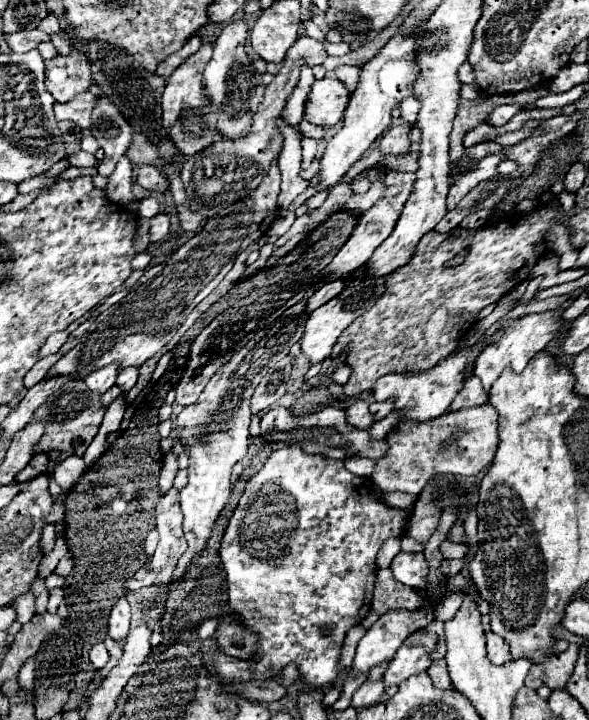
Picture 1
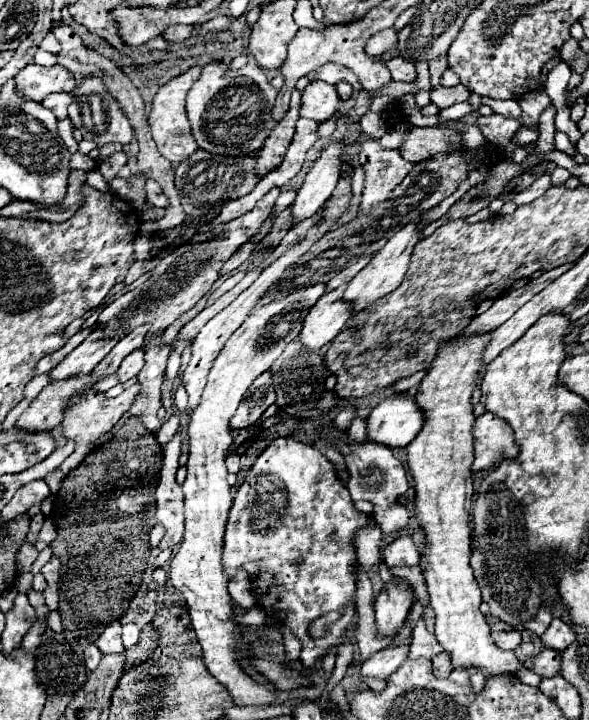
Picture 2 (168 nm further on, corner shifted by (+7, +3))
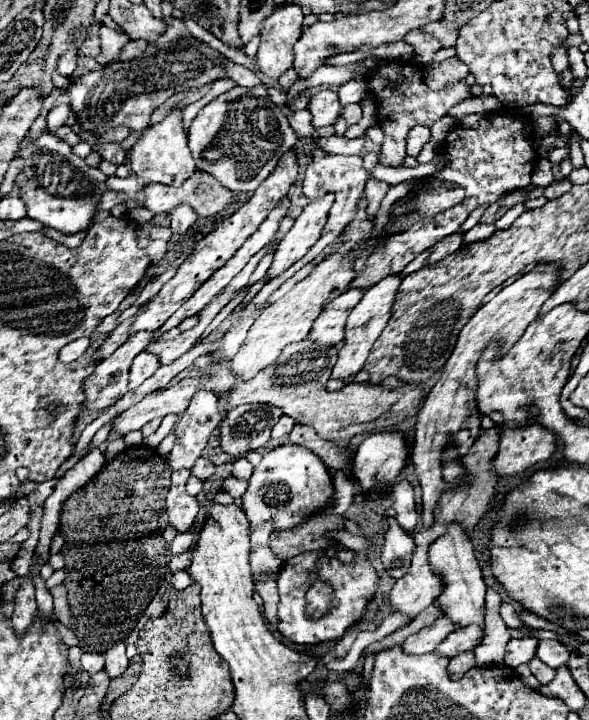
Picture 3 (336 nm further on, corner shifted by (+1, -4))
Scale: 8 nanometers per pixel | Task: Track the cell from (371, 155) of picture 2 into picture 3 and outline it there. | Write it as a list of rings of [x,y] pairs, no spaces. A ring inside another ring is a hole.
[[[381,62],[375,72],[369,74],[369,88],[381,102],[379,126],[385,132],[385,142],[379,152],[379,162],[391,168],[401,168],[407,156],[405,138],[413,126],[431,126],[443,114],[447,114],[455,104],[471,96],[465,82],[459,82],[445,90],[429,90],[423,82],[423,68],[411,62]]]

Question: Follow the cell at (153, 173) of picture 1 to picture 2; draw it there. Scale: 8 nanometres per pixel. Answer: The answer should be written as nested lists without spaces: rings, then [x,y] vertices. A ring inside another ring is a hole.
[[[147,179],[147,203],[151,203],[151,205],[155,205],[155,207],[167,207],[169,205],[169,199],[165,197],[165,193],[163,193],[163,189],[159,187],[159,183],[157,181],[153,181],[153,179]]]

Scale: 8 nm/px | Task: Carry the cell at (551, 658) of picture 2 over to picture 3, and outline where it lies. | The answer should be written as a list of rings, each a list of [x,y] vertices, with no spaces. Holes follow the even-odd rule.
[[[533,658],[531,662],[529,662],[529,668],[531,668],[531,672],[535,674],[535,678],[541,682],[541,684],[549,684],[553,678],[555,678],[555,668],[549,668],[545,662],[541,662],[539,658]]]

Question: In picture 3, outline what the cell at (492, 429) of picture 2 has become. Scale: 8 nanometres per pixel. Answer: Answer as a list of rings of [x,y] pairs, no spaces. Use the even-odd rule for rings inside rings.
[[[525,426],[519,432],[501,428],[499,450],[493,456],[493,472],[499,476],[519,474],[537,462],[549,460],[555,450],[555,434],[543,426]]]

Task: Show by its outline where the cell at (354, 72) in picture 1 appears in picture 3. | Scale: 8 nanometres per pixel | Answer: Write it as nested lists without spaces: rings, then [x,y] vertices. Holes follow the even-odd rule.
[[[347,104],[343,106],[343,112],[341,116],[345,118],[345,122],[351,126],[351,124],[357,124],[361,120],[361,106],[359,104]]]

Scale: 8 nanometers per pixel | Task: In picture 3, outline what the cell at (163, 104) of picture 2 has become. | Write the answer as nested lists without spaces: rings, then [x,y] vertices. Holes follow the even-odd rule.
[[[175,108],[165,116],[165,120],[149,126],[143,132],[139,142],[129,152],[129,166],[139,178],[143,178],[143,182],[161,182],[169,186],[181,186],[197,170],[187,146],[187,134],[183,128],[183,108]]]

